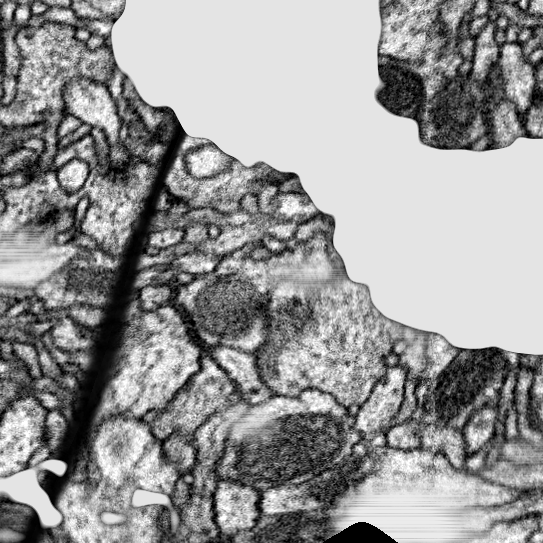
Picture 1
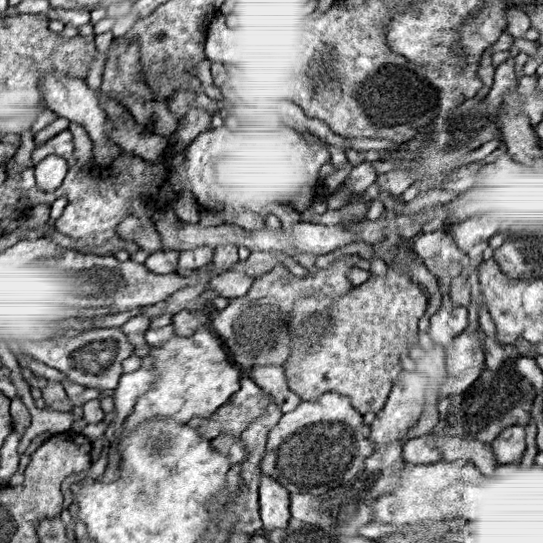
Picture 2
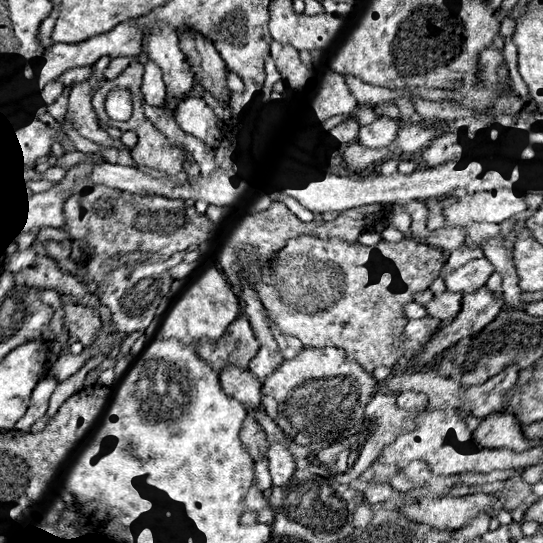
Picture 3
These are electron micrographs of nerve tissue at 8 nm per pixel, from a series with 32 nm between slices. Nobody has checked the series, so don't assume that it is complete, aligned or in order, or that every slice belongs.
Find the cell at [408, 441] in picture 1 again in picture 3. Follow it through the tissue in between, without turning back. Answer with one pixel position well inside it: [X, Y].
[405, 400]

